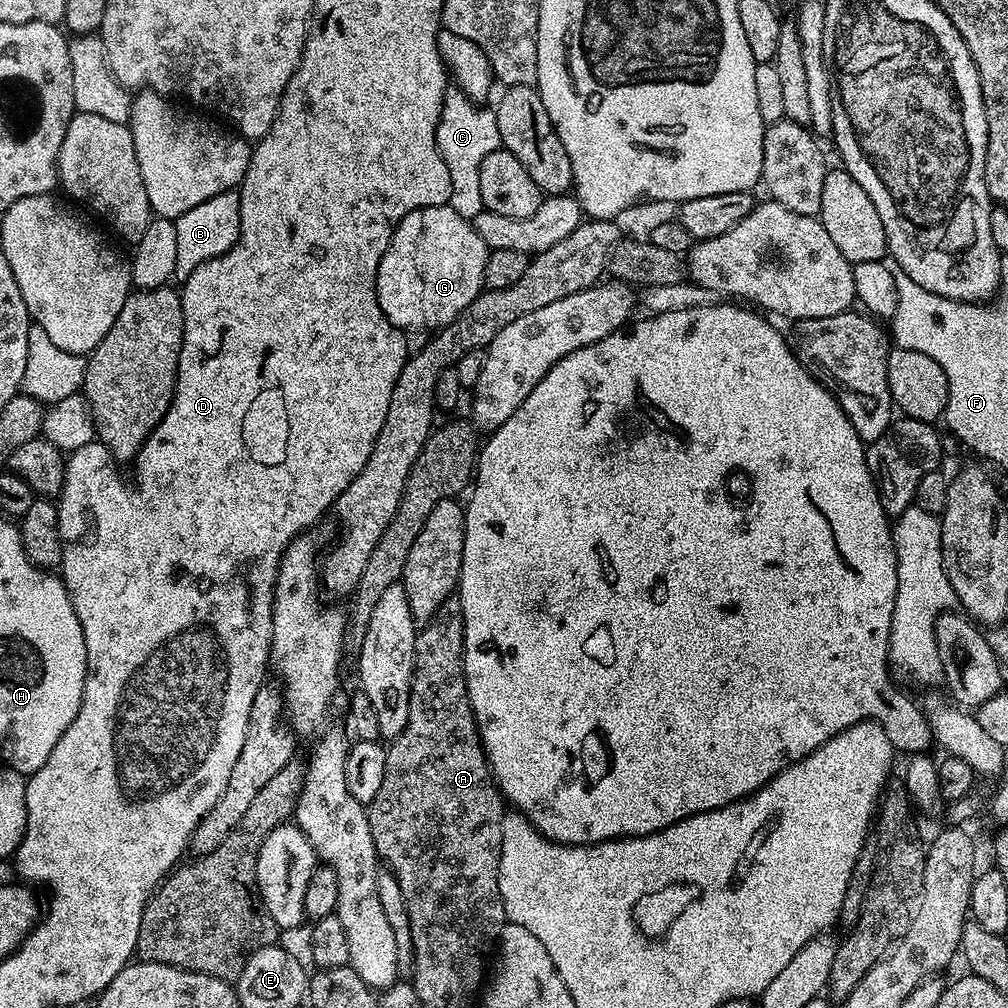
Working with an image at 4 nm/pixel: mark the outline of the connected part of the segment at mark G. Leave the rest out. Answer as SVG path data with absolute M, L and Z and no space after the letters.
M448 204L419 208L406 214L406 218L402 218L394 230L390 246L386 246L386 254L382 254L382 262L378 262L376 297L378 306L382 306L382 314L386 314L388 321L401 330L439 330L453 324L484 288L489 251L471 219L462 217Z

